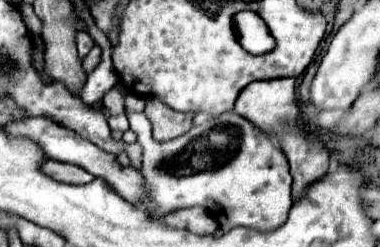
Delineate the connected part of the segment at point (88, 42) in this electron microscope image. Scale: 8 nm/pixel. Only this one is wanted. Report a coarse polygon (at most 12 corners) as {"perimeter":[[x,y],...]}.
{"perimeter":[[84,31],[76,33],[78,53],[82,59],[94,45],[92,37]]}

